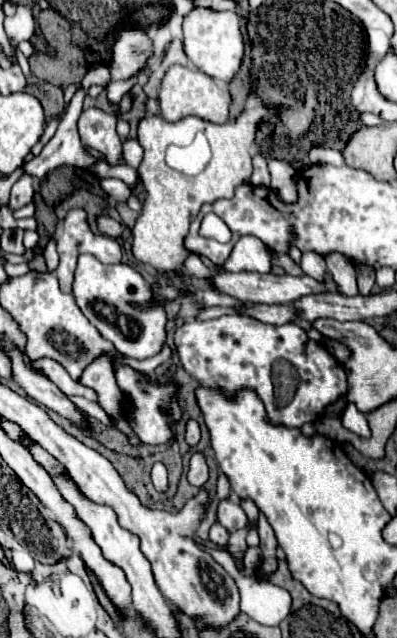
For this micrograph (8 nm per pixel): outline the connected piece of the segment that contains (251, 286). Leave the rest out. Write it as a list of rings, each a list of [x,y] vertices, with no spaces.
[[[225,272],[225,274],[213,274],[213,282],[221,294],[229,294],[229,296],[239,298],[241,302],[255,302],[255,304],[291,304],[291,302],[295,302],[303,296],[309,296],[309,294],[339,292],[339,286],[335,284],[335,280],[329,274],[321,282],[321,280],[315,280],[307,274],[295,278],[289,274],[275,276],[275,274],[257,274],[257,272],[239,272],[239,274]]]

